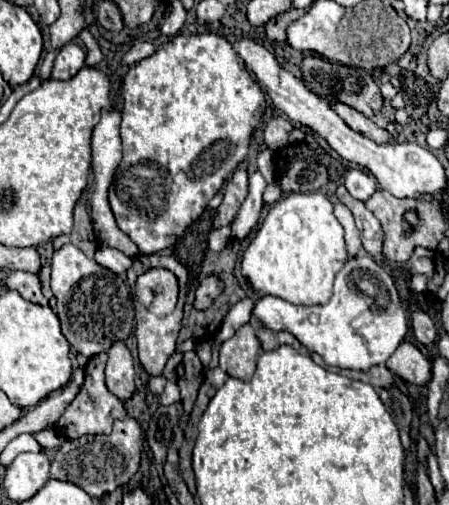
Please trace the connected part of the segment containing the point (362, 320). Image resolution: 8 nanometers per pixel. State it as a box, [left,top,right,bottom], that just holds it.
[251,256,407,370]

